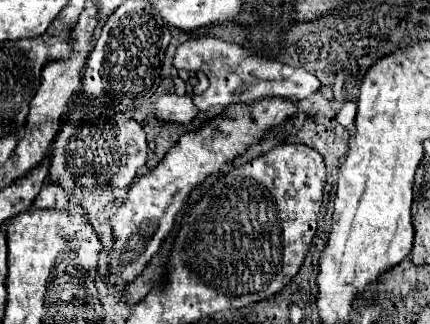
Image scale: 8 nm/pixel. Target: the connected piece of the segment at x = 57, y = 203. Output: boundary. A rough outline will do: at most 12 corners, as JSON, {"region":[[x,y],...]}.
{"region":[[46,182],[34,208],[66,210],[68,198],[58,184]]}

